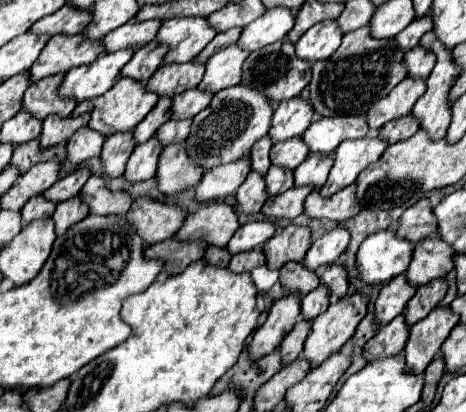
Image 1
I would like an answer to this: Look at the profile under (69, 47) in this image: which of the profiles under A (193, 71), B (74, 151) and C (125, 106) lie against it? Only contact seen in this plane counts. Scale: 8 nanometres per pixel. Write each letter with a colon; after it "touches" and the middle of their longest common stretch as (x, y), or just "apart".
A: apart
B: apart
C: apart

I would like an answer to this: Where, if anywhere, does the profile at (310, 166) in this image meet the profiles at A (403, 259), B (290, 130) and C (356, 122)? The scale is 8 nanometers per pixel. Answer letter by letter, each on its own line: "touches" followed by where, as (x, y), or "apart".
A: apart
B: apart
C: touches (320, 154)

